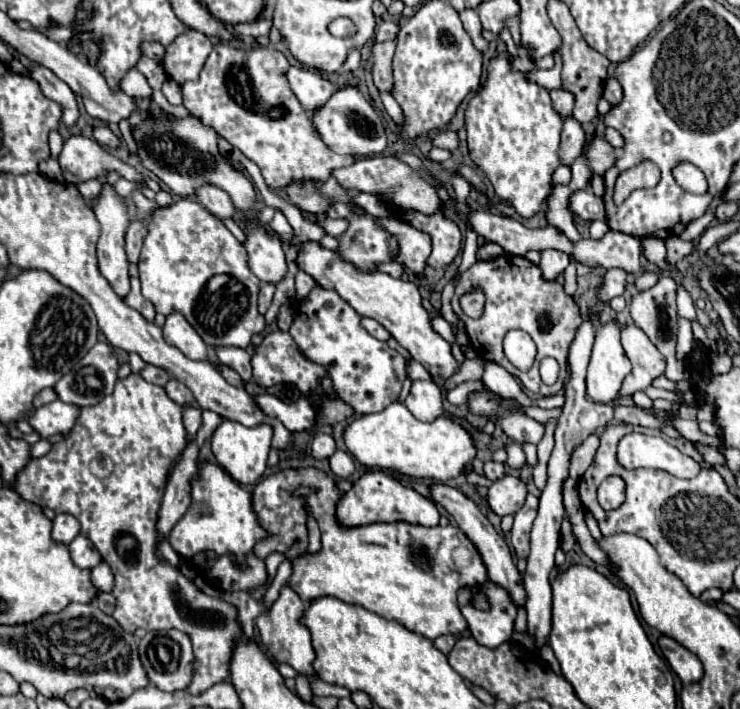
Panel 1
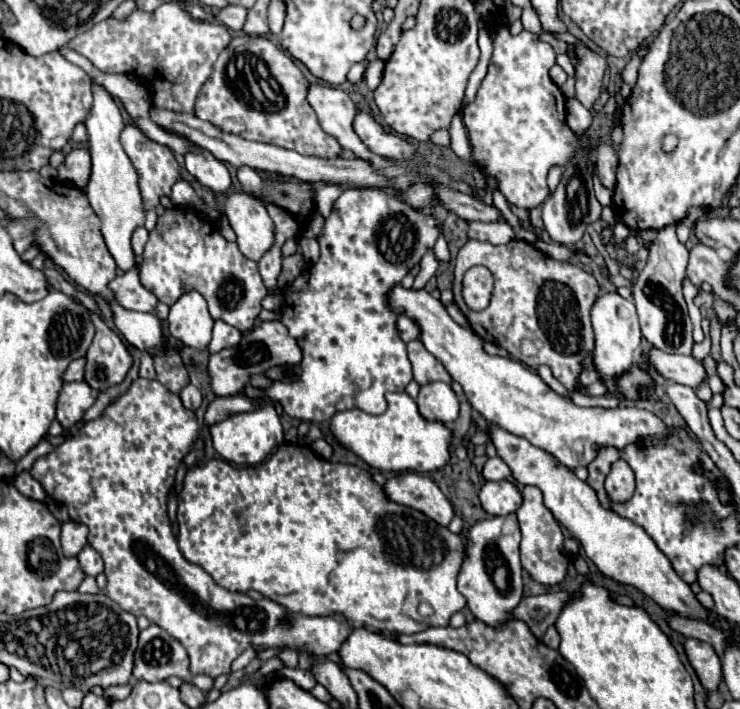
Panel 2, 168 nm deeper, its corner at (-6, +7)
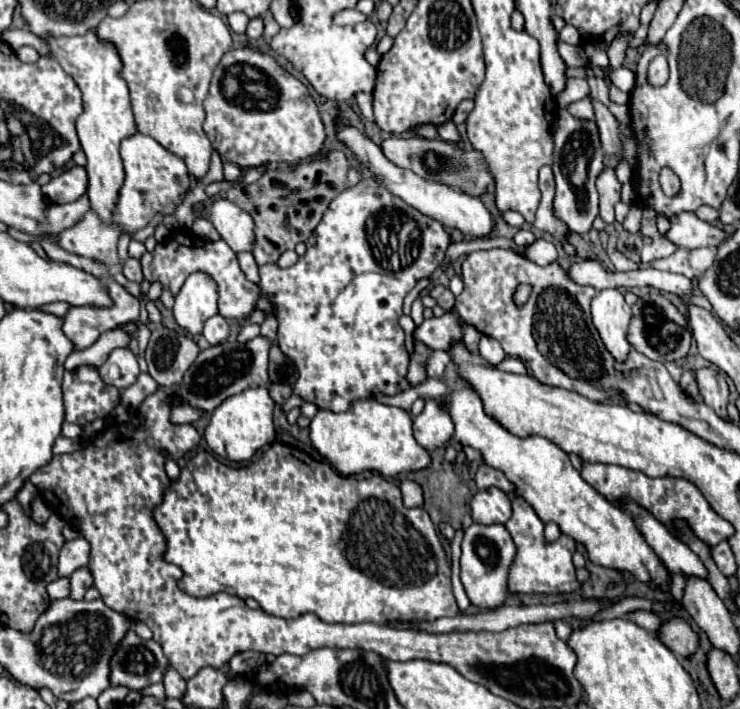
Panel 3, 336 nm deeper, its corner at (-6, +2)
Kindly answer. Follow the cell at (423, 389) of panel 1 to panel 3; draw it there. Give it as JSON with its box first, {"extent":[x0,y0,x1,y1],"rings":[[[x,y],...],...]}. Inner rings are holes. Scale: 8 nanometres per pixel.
{"extent":[413,399,453,451],"rings":[[[425,399],[421,415],[413,421],[415,439],[429,451],[443,447],[453,435],[453,421],[447,409],[443,409],[443,399]]]}

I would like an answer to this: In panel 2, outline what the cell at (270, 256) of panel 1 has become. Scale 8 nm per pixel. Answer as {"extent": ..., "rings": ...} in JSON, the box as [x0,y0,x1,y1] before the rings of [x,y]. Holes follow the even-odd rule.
{"extent":[223,192,273,260],"rings":[[[245,192],[227,194],[223,214],[237,234],[237,246],[249,260],[259,260],[271,248],[273,228],[263,204]]]}

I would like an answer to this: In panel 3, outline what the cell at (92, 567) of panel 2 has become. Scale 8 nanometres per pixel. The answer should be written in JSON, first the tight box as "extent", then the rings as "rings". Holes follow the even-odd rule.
{"extent":[69,567,93,599],"rings":[[[87,567],[77,569],[69,579],[71,579],[71,599],[83,599],[85,591],[93,585],[91,571]]]}

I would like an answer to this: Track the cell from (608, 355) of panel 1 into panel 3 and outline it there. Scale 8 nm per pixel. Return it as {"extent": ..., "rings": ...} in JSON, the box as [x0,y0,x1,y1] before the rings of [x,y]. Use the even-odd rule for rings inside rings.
{"extent":[591,289,633,361],"rings":[[[617,289],[599,291],[591,301],[591,317],[605,349],[615,361],[625,361],[633,351],[633,345],[627,341],[631,307],[625,303],[623,295]]]}

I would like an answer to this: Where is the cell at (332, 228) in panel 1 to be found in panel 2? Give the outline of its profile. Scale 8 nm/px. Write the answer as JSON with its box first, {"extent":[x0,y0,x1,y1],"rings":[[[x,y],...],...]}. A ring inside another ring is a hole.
{"extent":[237,166,263,194],"rings":[[[241,166],[237,170],[237,178],[239,178],[239,182],[241,182],[241,186],[243,186],[243,190],[247,194],[255,194],[255,192],[259,192],[263,188],[263,180],[261,180],[261,176],[253,168]]]}

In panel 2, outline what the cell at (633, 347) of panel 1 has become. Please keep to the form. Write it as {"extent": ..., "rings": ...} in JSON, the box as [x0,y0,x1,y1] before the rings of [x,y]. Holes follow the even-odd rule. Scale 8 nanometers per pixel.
{"extent":[649,348,707,388],"rings":[[[653,348],[649,352],[649,364],[655,368],[661,376],[675,380],[679,384],[699,388],[701,382],[707,378],[707,372],[701,362],[697,362],[693,356],[679,356],[679,354],[665,354]]]}

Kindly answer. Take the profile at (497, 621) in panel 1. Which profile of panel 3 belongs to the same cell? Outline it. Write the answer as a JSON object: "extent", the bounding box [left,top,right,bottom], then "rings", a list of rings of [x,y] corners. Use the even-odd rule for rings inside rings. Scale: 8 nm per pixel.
{"extent":[461,523,515,609],"rings":[[[473,523],[465,529],[461,543],[461,583],[469,601],[479,609],[495,609],[509,597],[509,569],[515,559],[515,543],[505,525],[479,525]]]}

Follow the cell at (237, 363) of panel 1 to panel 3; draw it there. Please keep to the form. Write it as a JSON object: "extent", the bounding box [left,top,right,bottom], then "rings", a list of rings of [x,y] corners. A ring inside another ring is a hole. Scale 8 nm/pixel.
{"extent":[203,315,229,345],"rings":[[[215,315],[205,323],[203,337],[209,341],[209,345],[221,345],[229,337],[229,323],[221,317]]]}

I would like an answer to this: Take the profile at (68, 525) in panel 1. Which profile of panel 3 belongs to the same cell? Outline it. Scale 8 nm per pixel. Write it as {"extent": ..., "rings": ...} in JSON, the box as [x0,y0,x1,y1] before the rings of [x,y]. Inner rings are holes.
{"extent":[59,537,89,577],"rings":[[[85,537],[65,541],[59,553],[59,575],[69,577],[79,567],[85,567],[89,561],[89,545]]]}

